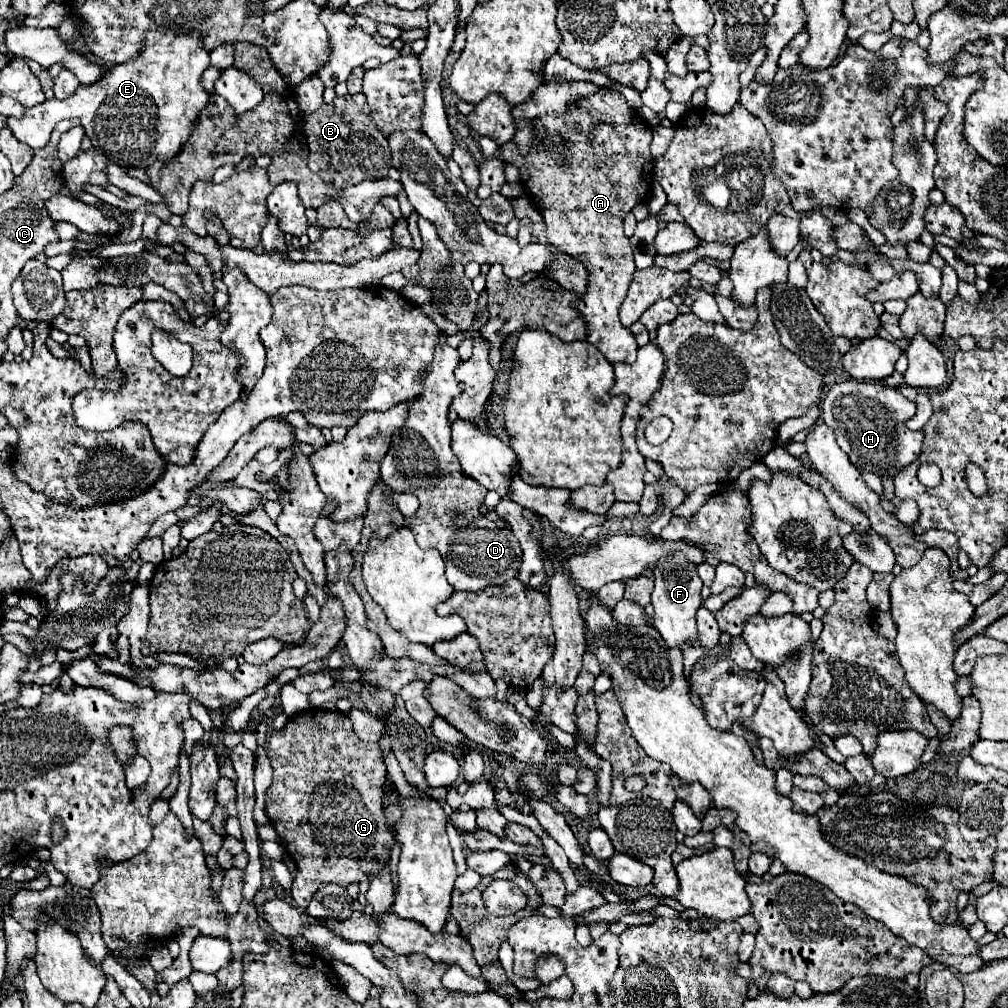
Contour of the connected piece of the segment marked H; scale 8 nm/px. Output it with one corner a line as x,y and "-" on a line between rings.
873,381
835,383
821,401
821,417
833,429
837,445
849,455
851,463
875,475
895,475
915,461
921,453
923,431
911,431
905,423
915,415
915,403
905,399
895,387

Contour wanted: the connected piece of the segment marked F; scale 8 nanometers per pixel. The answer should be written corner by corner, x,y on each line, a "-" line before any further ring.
673,557
673,561
665,561
665,565
655,565
653,579
655,579
655,589
651,593
651,603
655,607
653,623
657,631
673,649
681,645
695,647
699,643
695,613
701,607
701,587
703,587
701,577
697,575
697,567
689,565
685,557

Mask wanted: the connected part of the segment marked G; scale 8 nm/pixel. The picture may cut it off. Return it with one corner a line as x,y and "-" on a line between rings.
307,709
289,717
285,727
271,735
267,757
273,767
273,783
265,795
265,811
277,831
279,843
297,867
297,879
291,889
295,905
307,909
321,885
335,883
347,887
375,873
373,865
377,865
377,857
385,861
385,853
391,853
391,845
395,843
395,839
385,833
385,817
381,813
381,785
385,785
387,771
379,745
361,741
345,713

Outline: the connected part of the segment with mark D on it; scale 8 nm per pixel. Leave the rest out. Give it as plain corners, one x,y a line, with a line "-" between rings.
443,333
441,341
437,343
437,349
435,349
433,363
429,365
429,371
423,379
423,391
419,395
421,399
409,411
405,425
393,433
389,451
381,461
381,479
385,481
385,485
389,489
393,489
397,493
413,493
419,499
419,509
409,519
409,525
413,525
413,533
417,537
419,547
423,547
423,549
435,547
441,553
445,567
447,567
447,571
445,571
447,581
453,585
455,591
473,591
475,593
475,591
481,591
487,587
501,587
509,579
517,577
519,567
521,567
521,545
513,537
511,529
501,527
495,521
487,521
479,513
479,507
487,495
487,489
481,489
481,485
477,485
477,481
473,481
471,477
465,477
465,473
461,473
461,467
457,465
457,457
451,453
451,429
449,429
447,415
449,415
449,407
451,407
453,399
461,393
459,383
453,377
453,369
459,365
459,361
461,361
459,353
445,343
445,333

